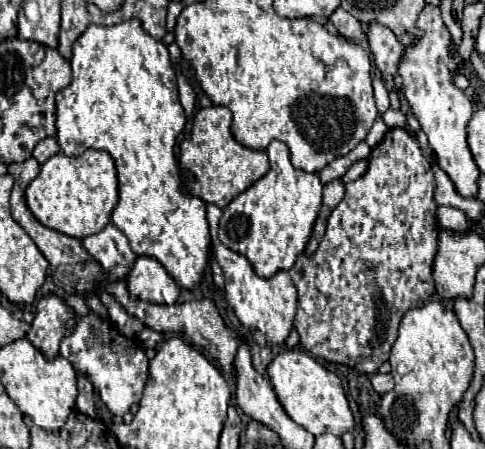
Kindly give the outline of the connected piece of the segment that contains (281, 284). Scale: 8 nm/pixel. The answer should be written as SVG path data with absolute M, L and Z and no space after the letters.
M214 204L206 205L207 220L212 239L213 250L217 256L217 262L225 274L225 294L229 306L235 310L235 316L239 322L249 328L250 331L261 330L267 336L269 344L283 344L293 330L295 310L297 310L297 288L293 286L287 272L277 272L269 280L259 278L245 256L229 250L219 242L217 230L219 220L222 216L222 209Z

